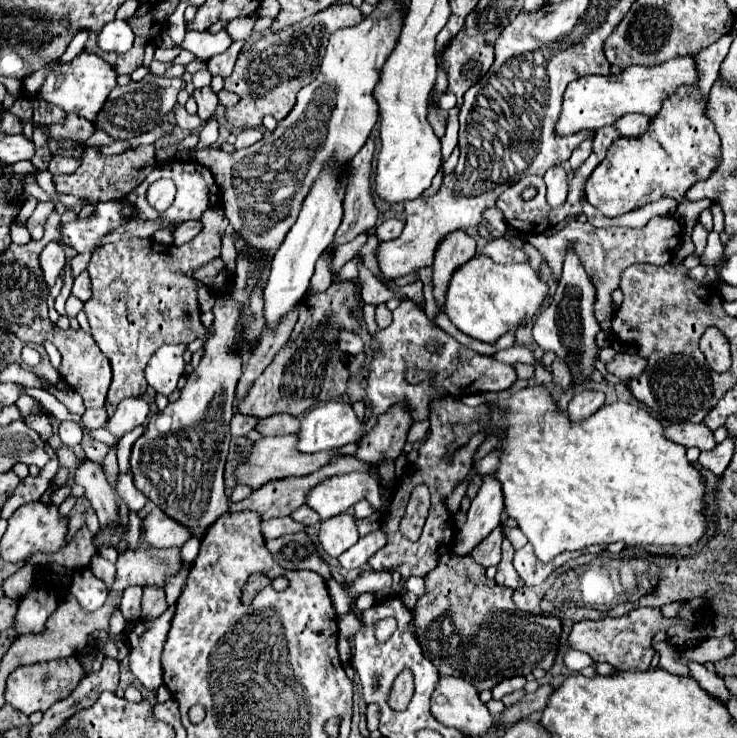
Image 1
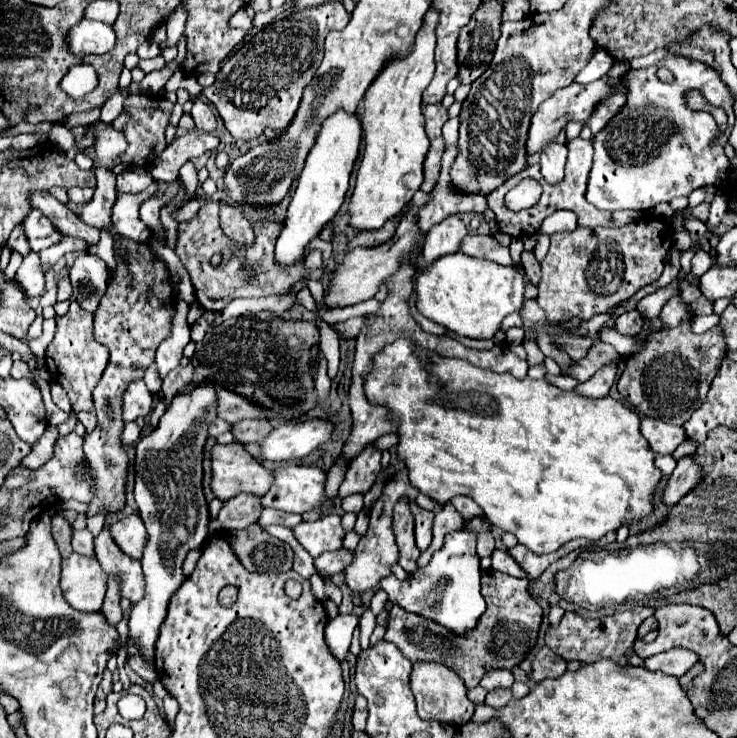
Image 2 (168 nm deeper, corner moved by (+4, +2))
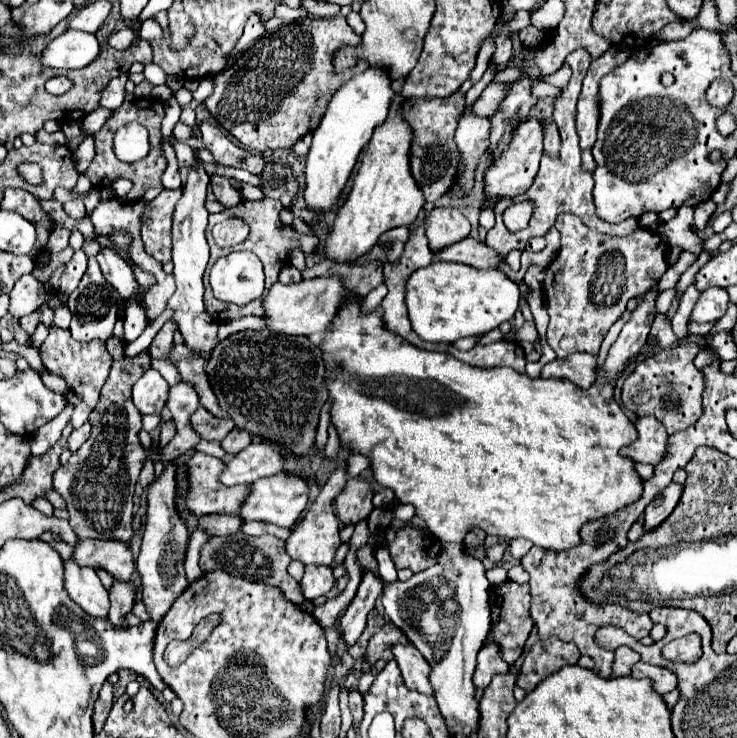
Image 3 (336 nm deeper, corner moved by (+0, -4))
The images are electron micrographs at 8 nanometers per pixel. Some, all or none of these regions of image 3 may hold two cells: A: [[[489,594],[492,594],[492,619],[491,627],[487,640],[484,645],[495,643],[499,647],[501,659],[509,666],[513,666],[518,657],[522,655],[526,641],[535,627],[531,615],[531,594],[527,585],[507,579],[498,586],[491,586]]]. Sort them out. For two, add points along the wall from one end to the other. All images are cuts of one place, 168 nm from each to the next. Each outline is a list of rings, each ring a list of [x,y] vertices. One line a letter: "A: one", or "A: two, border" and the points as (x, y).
A: one

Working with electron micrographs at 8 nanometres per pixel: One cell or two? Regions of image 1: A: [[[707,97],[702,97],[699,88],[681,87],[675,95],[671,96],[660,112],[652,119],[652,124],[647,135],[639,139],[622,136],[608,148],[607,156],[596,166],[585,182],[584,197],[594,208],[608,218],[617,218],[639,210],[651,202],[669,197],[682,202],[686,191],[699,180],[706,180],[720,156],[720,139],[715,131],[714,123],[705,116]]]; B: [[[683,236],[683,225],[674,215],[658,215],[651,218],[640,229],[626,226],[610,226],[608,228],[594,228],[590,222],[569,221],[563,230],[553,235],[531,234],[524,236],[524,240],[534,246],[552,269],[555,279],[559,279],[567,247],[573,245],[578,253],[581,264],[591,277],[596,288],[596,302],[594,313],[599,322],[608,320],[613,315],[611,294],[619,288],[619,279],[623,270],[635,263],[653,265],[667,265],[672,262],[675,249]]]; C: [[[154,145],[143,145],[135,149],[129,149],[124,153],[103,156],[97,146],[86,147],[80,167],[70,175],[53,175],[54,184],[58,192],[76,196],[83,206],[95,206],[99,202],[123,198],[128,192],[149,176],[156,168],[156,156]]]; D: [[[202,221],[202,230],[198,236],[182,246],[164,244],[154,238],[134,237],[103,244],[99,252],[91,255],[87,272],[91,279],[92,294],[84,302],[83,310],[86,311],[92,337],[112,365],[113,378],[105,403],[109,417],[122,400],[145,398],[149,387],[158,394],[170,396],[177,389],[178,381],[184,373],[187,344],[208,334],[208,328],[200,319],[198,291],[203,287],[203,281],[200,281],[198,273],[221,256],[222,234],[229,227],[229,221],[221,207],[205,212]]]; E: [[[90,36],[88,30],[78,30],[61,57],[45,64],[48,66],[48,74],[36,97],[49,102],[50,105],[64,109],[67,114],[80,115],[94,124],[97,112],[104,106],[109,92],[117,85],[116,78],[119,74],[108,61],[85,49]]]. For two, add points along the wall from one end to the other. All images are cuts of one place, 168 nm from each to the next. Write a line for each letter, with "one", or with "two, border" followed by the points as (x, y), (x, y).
A: one
B: one
C: one
D: two, border (186, 344), (162, 345), (149, 358), (144, 369), (145, 379), (149, 386)
E: two, border (84, 49), (71, 60), (62, 60), (61, 57)

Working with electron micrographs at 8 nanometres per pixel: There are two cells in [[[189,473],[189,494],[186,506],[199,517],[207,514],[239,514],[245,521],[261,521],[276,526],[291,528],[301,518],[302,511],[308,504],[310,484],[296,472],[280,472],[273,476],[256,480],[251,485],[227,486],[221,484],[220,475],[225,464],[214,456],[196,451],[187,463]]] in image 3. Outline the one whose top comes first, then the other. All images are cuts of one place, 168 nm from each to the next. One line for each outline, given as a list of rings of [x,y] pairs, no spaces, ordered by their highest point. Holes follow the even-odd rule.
[[[196,451],[190,457],[187,463],[187,472],[189,473],[189,494],[186,499],[186,506],[193,514],[199,517],[207,516],[207,514],[234,514],[237,515],[241,511],[241,505],[244,505],[246,497],[249,496],[251,485],[235,485],[227,486],[221,484],[220,475],[224,472],[225,464],[214,456],[208,456],[200,451]]]
[[[280,472],[264,477],[251,484],[249,496],[239,513],[245,521],[261,521],[276,524],[276,526],[291,528],[301,518],[302,511],[308,504],[310,484],[296,472]]]

